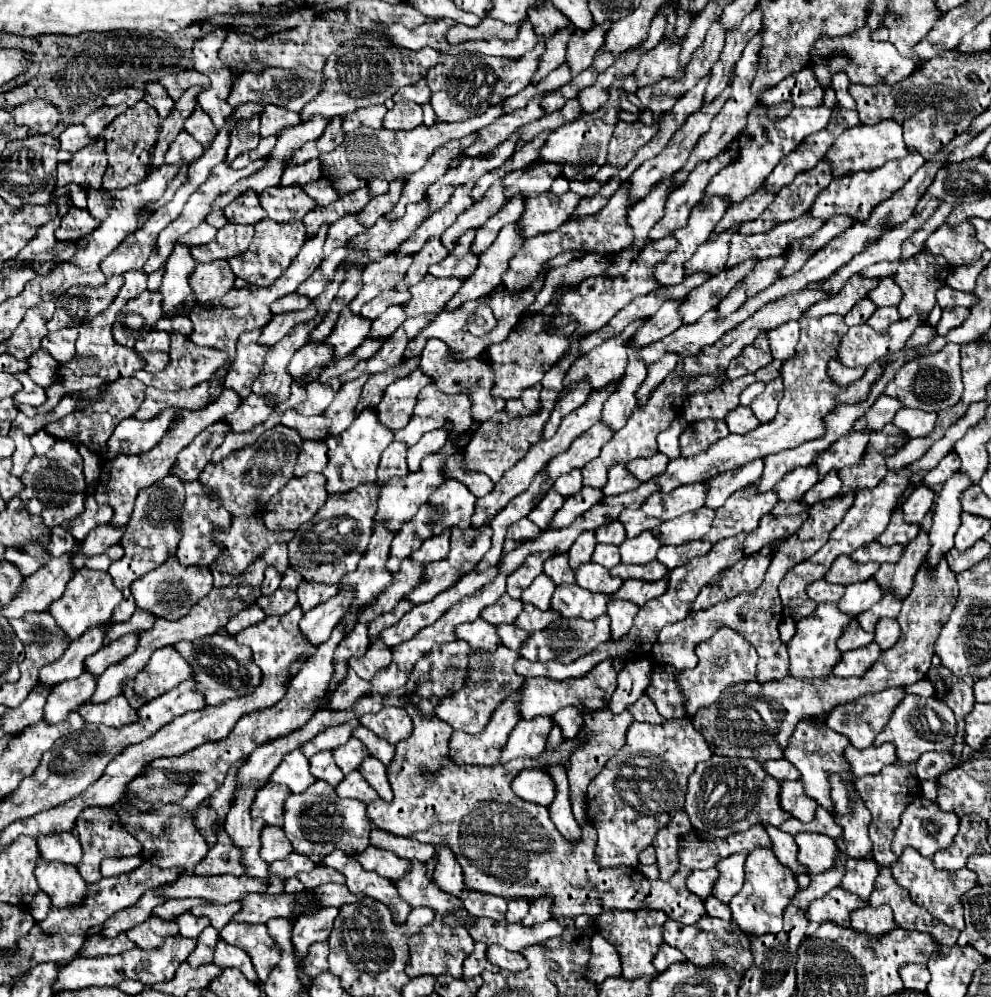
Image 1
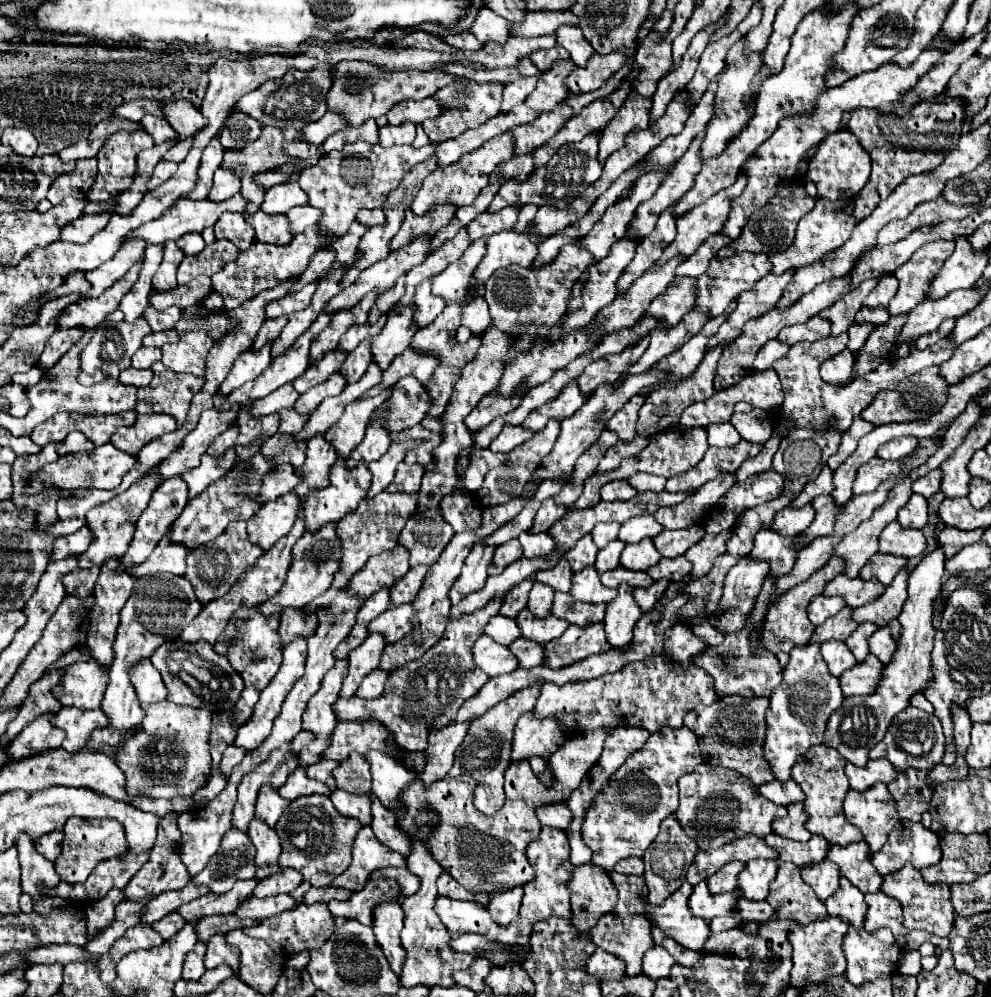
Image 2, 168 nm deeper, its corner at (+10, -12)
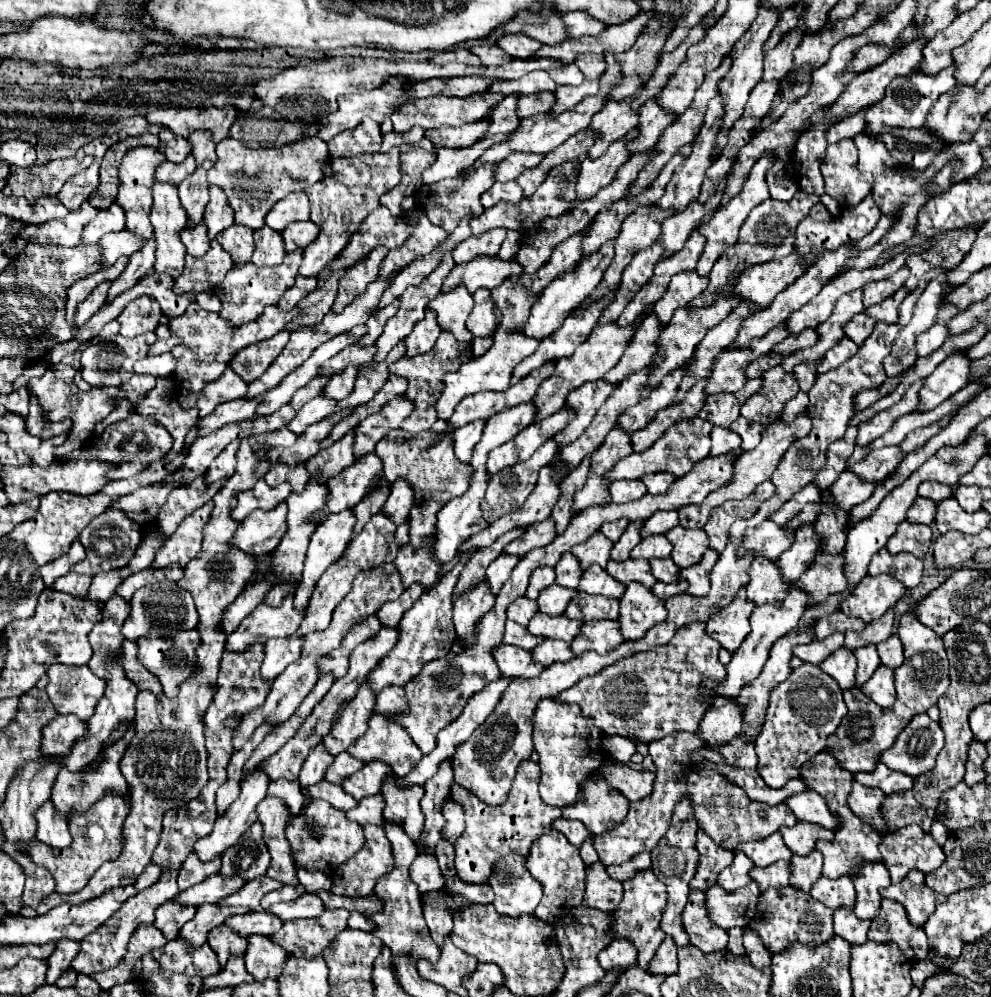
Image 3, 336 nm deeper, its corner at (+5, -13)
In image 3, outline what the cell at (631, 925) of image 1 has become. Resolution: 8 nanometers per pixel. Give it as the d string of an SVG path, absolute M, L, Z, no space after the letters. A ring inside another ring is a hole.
M646 868L644 872L638 872L632 880L622 882L624 884L624 898L618 906L618 910L614 912L614 932L616 938L626 938L632 940L638 948L638 966L648 968L648 962L652 960L652 956L656 954L660 942L664 940L664 932L660 928L660 921L663 908L666 904L666 886L658 880L656 874L652 872L652 868Z

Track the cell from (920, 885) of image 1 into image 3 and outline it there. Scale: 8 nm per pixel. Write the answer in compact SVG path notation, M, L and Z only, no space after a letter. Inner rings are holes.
M912 870L902 882L890 884L888 888L880 890L880 896L900 902L906 908L908 920L916 926L924 926L924 920L928 920L936 904L946 900L946 896L932 892L924 884L924 874L920 870Z

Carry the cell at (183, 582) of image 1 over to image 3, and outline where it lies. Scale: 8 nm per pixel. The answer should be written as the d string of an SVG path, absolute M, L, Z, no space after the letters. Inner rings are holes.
M130 728L130 732L126 732L124 740L112 744L106 750L106 758L100 762L100 766L96 770L86 770L86 772L68 772L66 768L60 770L60 774L56 778L56 784L52 786L52 800L56 804L56 810L62 816L68 816L68 814L74 814L74 812L84 812L88 808L88 804L94 804L96 800L100 800L108 788L116 794L126 796L126 780L124 780L124 776L118 768L118 762L120 762L120 756L124 754L126 746L130 744L132 736L134 736L134 730Z

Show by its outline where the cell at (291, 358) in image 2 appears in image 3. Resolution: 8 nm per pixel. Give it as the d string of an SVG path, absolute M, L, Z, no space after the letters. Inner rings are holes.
M240 398L240 400L232 400L228 404L216 406L216 410L212 414L208 414L206 418L202 418L198 422L198 436L206 436L206 434L210 434L210 432L214 432L226 424L232 424L232 422L252 418L256 404L258 404L258 398L256 400Z

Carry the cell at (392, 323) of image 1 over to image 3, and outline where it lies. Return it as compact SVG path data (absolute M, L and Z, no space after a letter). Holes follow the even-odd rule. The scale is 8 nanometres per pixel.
M348 368L348 372L342 372L342 376L332 376L332 380L324 388L324 396L332 398L332 400L346 398L354 388L356 376L358 376L356 368Z

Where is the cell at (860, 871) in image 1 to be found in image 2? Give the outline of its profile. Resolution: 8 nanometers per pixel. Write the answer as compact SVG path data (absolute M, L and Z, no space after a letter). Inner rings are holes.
M841 877L839 889L825 901L825 905L829 915L841 917L853 927L863 927L863 915L867 913L863 893L855 885L851 885L845 877Z

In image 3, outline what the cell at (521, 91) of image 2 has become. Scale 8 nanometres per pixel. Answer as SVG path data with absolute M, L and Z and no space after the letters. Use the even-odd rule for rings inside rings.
M506 96L500 104L496 104L494 112L490 114L490 126L484 134L484 138L494 134L510 134L518 128L518 116L516 116L516 96Z

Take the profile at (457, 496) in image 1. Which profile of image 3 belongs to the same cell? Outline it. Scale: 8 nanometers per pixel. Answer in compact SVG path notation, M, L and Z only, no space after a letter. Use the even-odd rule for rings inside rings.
M406 544L404 548L398 550L394 566L400 574L404 588L410 588L410 584L414 584L414 582L422 584L424 588L434 586L438 572L442 568L440 564L436 564L436 560L432 560L432 554L424 554L422 548L420 548L420 552L412 552L410 544Z

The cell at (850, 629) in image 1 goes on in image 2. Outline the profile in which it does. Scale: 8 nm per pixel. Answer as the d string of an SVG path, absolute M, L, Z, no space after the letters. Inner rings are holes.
M835 639L825 641L825 643L821 645L821 655L823 655L823 659L825 659L829 671L831 671L835 677L841 675L845 669L855 667L855 663L857 663L857 659L853 657L851 649L849 649L843 641L835 641Z

